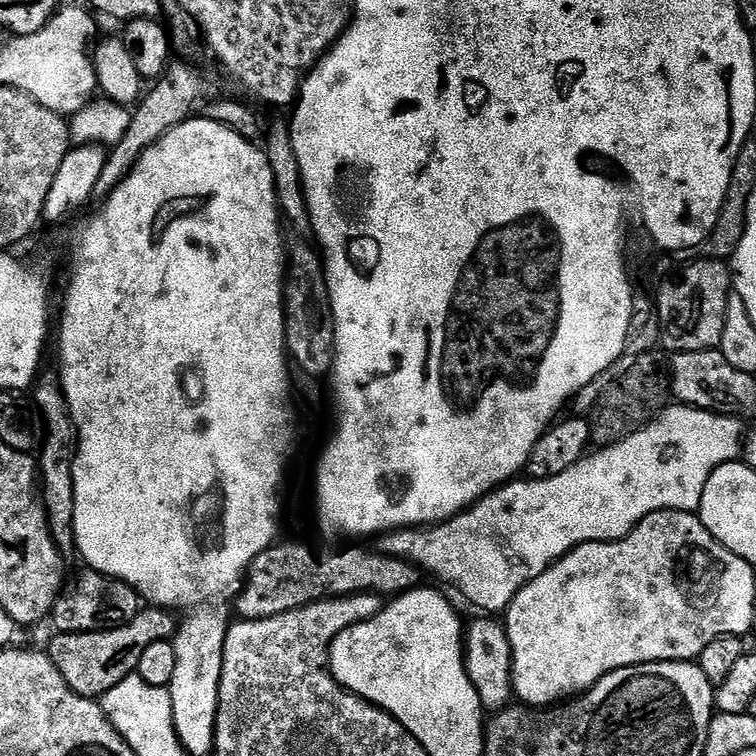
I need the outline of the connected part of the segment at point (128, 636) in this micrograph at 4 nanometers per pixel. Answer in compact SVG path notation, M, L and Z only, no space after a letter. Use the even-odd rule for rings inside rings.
M155 606L145 607L126 626L109 632L62 632L53 635L52 645L46 648L49 658L58 666L62 678L80 696L102 698L122 678L133 675L138 662L150 646L159 640L172 640L178 632L178 620L171 611Z

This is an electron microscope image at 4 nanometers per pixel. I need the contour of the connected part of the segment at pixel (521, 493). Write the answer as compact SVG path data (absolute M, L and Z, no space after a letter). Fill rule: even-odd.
M669 406L651 424L645 426L641 432L635 432L633 436L627 436L625 440L617 444L601 447L599 450L596 450L596 453L593 451L591 454L585 455L581 466L571 468L554 478L546 478L545 480L533 480L531 478L513 479L507 484L500 485L496 491L488 493L481 500L476 501L472 507L464 509L463 512L450 517L449 520L443 520L441 524L417 526L414 528L397 528L394 532L383 533L375 541L375 551L390 558L408 560L416 565L417 568L427 573L427 575L429 572L430 575L437 576L442 583L449 584L452 588L457 588L474 607L481 608L484 611L481 613L503 613L510 606L512 599L518 594L518 590L522 590L522 586L526 586L531 580L538 578L538 574L545 572L551 564L556 563L557 560L563 558L568 552L573 552L578 546L592 544L596 540L621 540L633 528L637 528L650 514L654 514L655 512L667 512L671 510L673 512L695 513L702 502L702 494L706 487L706 482L709 481L714 470L717 470L724 463L739 461L741 459L742 449L746 443L746 428L743 428L740 424L743 423L735 416L719 416L717 412L708 412L705 408Z

